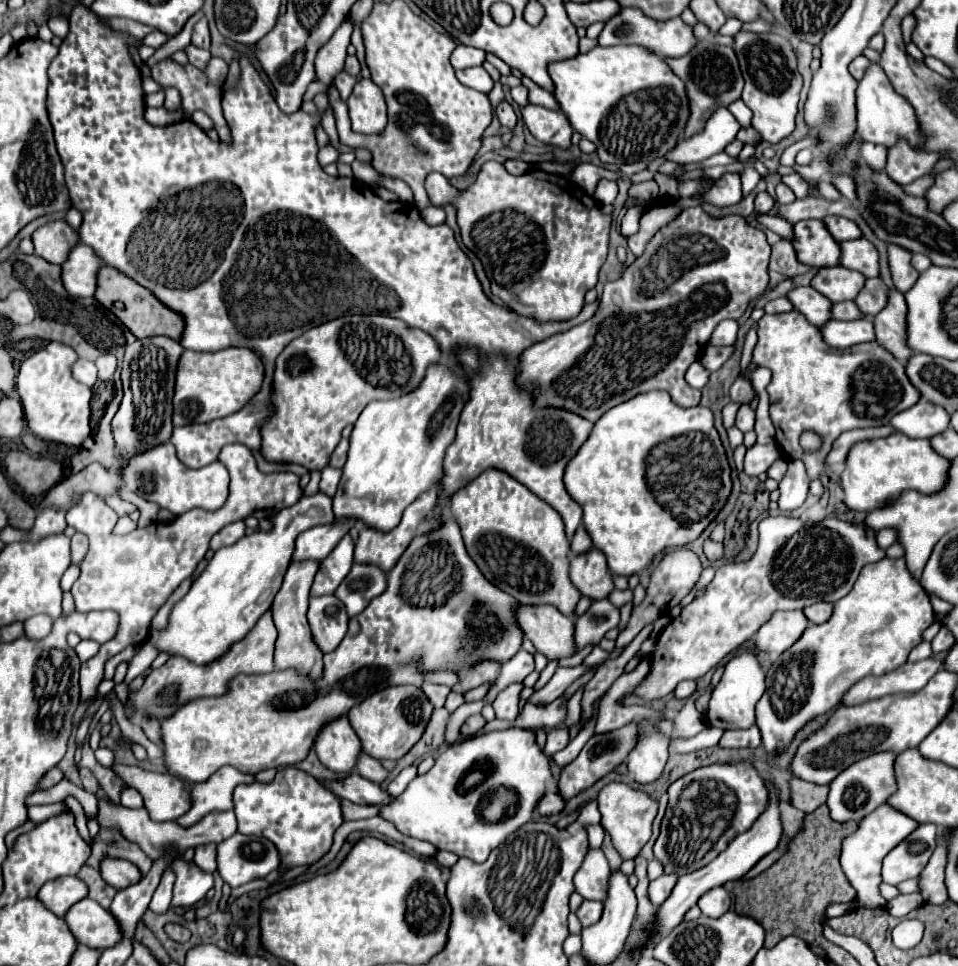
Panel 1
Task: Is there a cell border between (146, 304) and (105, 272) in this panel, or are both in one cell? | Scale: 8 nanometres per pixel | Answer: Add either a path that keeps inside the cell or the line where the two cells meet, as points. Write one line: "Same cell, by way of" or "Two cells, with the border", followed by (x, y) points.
Same cell, by way of (144, 306), (108, 286)

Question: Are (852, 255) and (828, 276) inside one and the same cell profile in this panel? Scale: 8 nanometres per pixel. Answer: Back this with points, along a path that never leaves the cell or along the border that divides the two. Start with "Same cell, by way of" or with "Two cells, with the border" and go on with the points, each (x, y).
Two cells, with the border (839, 266), (846, 267), (847, 269), (852, 269), (853, 271), (859, 271), (859, 273), (863, 274), (866, 278)

